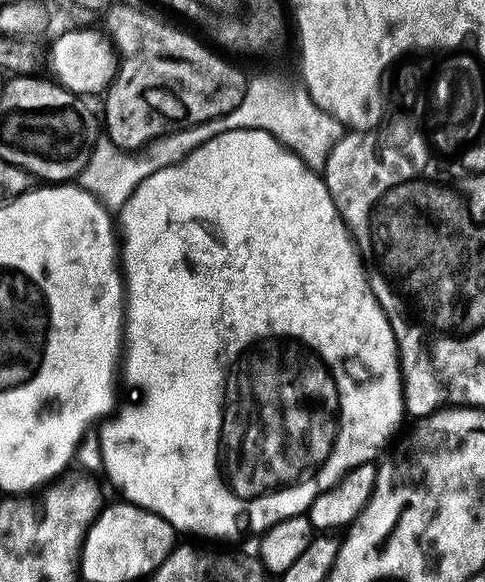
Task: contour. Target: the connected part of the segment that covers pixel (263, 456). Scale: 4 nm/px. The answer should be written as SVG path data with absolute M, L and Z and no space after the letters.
M232 129L219 132L212 140L207 140L196 152L191 152L180 164L167 164L164 168L148 171L147 176L133 190L133 194L125 202L125 206L117 212L117 232L121 237L121 271L125 285L125 311L123 314L123 347L121 349L121 380L127 383L132 392L128 404L120 403L117 411L106 417L98 425L99 456L103 459L103 468L111 479L111 484L120 492L122 499L128 504L136 504L169 522L176 533L188 532L191 536L204 536L207 540L235 540L238 536L247 536L250 532L262 534L285 518L293 518L306 513L311 503L322 494L335 487L353 468L363 464L371 464L374 456L391 440L391 435L403 424L405 417L405 401L403 399L403 375L399 369L399 347L391 329L391 323L375 297L373 284L367 281L367 268L359 257L360 245L352 235L347 224L339 215L337 206L327 189L326 179L298 156L265 130Z

